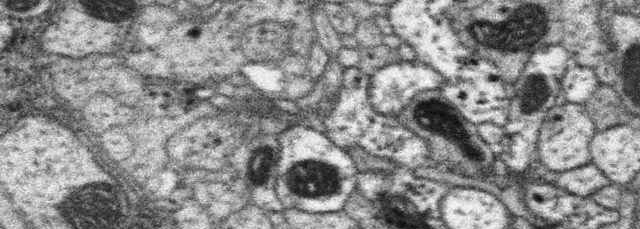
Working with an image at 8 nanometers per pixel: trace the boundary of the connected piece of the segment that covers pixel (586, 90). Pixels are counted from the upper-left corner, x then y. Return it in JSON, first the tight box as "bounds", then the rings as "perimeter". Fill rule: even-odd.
{"bounds":[561,63,599,105],"perimeter":[[[577,63],[571,64],[567,68],[567,72],[561,81],[561,88],[564,89],[568,102],[581,105],[593,97],[598,86],[599,81],[594,69],[584,68]]]}

